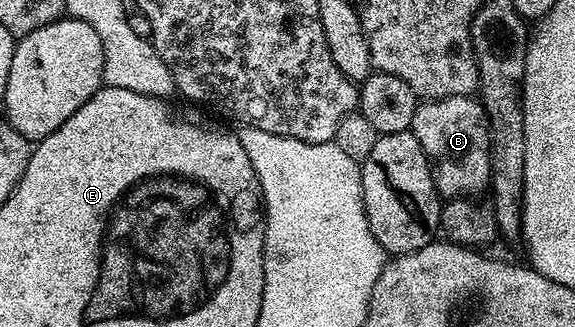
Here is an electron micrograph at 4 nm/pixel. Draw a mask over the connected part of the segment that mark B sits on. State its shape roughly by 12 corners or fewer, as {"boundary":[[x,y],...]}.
{"boundary":[[473,96],[412,115],[443,198],[487,192],[486,112]]}

